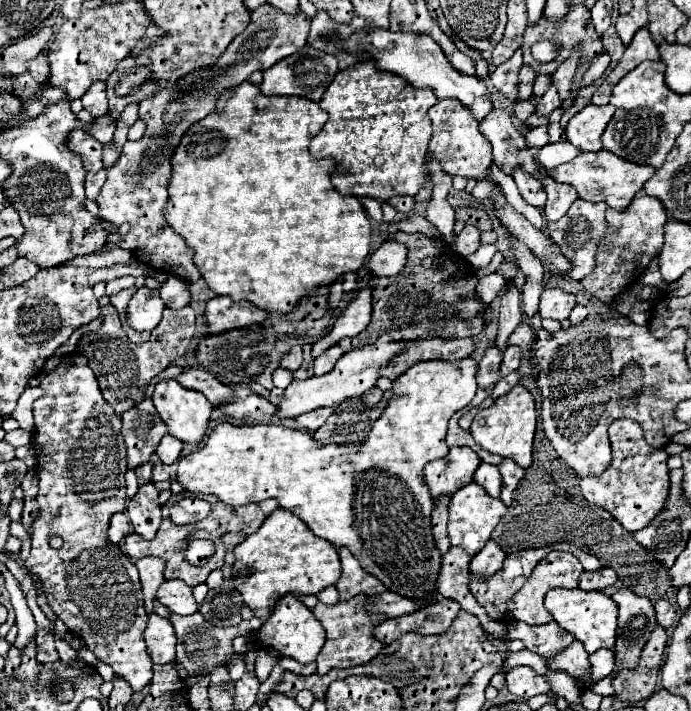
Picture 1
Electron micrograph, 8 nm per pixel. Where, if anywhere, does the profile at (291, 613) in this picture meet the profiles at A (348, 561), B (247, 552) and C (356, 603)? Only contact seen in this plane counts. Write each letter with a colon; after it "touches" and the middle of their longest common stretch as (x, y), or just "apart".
A: apart
B: touches (278, 599)
C: touches (324, 630)

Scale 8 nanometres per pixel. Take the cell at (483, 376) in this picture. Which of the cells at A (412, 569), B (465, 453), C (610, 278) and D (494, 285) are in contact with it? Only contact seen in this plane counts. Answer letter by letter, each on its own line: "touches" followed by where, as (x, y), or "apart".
A: touches (475, 376)
B: apart
C: apart
D: apart

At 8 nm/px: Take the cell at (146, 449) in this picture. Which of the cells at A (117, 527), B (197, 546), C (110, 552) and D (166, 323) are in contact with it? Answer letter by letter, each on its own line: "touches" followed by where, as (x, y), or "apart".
A: apart
B: apart
C: touches (124, 441)
D: touches (128, 410)

